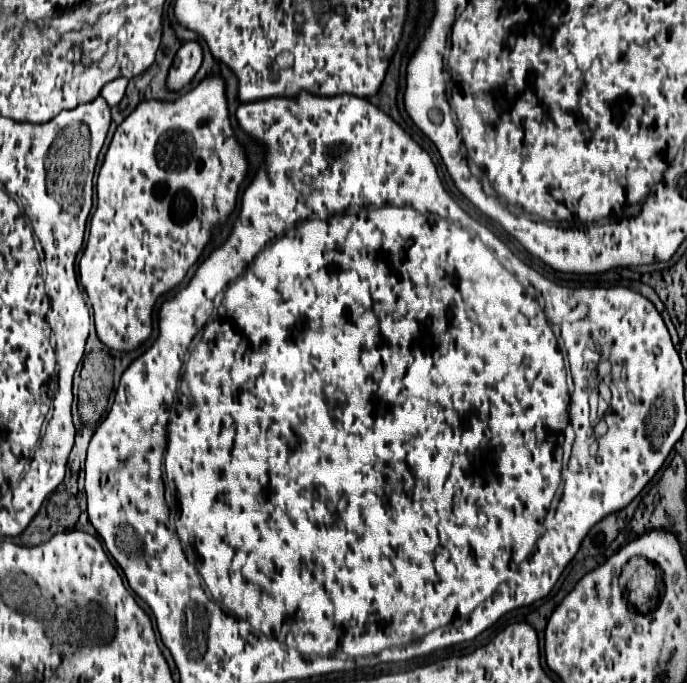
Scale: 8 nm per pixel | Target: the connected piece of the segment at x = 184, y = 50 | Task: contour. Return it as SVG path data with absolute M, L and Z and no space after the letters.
M196 41L182 43L182 47L178 49L178 53L174 57L174 63L168 71L168 79L166 79L168 91L180 91L182 87L186 87L194 79L200 65L202 65L200 45Z

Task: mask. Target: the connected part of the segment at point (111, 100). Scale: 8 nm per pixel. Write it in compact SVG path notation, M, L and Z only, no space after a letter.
M118 77L118 79L110 81L110 83L106 83L106 85L102 87L100 95L104 97L104 101L106 101L110 107L114 107L114 105L118 105L118 103L120 103L120 99L124 97L126 85L128 85L128 79L124 79L124 77Z

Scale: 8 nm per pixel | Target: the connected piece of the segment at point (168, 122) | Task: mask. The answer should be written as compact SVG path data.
M208 77L204 79L196 89L188 91L186 95L182 95L180 99L176 99L174 103L162 103L162 101L142 101L124 121L122 125L116 129L114 139L108 147L108 153L104 157L104 163L100 167L96 191L97 191L97 207L92 221L90 221L90 235L88 235L88 243L86 249L83 250L82 257L78 264L79 283L84 287L92 307L94 307L94 319L96 319L96 329L98 335L104 337L104 343L110 349L118 349L118 351L132 351L136 349L140 343L144 343L150 337L152 331L152 309L156 305L156 299L160 295L164 295L166 291L170 291L172 287L176 287L188 273L188 269L198 261L198 257L202 255L206 243L210 241L210 229L214 229L218 223L224 223L226 215L234 209L236 205L236 195L238 195L238 187L246 177L246 169L248 169L248 161L246 155L242 151L242 145L236 141L234 131L230 127L230 119L228 119L228 107L226 107L226 95L224 95L224 81L220 77Z

